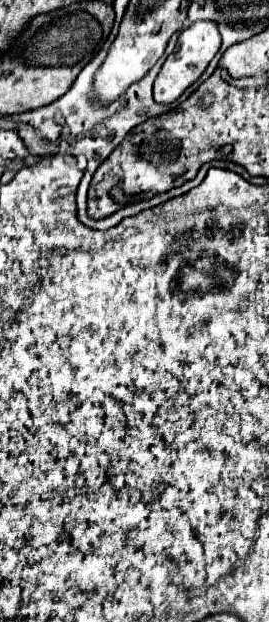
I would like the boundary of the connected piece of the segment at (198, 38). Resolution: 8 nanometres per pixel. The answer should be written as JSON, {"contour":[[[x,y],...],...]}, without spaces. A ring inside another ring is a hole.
{"contour":[[[198,20],[192,26],[188,26],[186,30],[182,30],[180,40],[178,40],[178,50],[168,56],[168,60],[164,62],[160,74],[154,82],[154,100],[158,104],[170,104],[170,102],[178,100],[184,94],[184,90],[202,76],[202,72],[206,70],[210,60],[220,50],[220,44],[222,44],[222,38],[220,38],[218,26],[212,20]]]}

